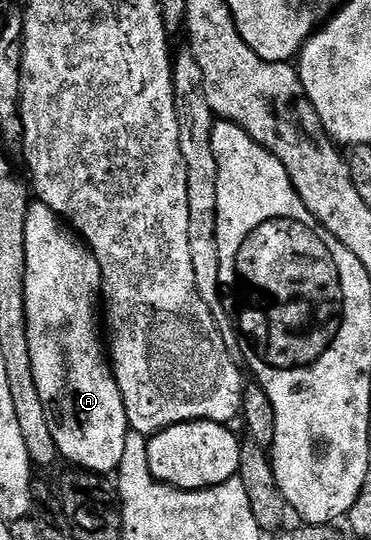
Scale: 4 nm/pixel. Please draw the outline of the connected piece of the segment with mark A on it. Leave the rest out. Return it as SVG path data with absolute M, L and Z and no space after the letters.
M39 202L28 205L25 236L25 308L30 359L38 397L45 407L46 422L56 443L56 451L72 463L69 465L85 472L115 473L122 462L130 429L122 390L118 390L112 365L106 359L105 345L104 348L100 345L100 336L96 333L96 296L98 300L102 292L98 258L57 212Z

